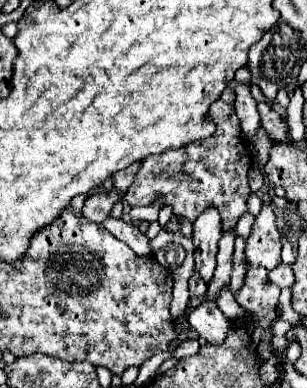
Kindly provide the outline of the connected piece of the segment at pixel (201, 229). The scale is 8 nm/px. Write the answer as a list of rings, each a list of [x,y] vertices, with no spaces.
[[[208,207],[208,211],[202,211],[202,215],[194,223],[194,259],[196,259],[196,271],[200,277],[210,283],[214,267],[216,267],[216,253],[218,253],[218,241],[220,241],[220,213],[216,207]]]

